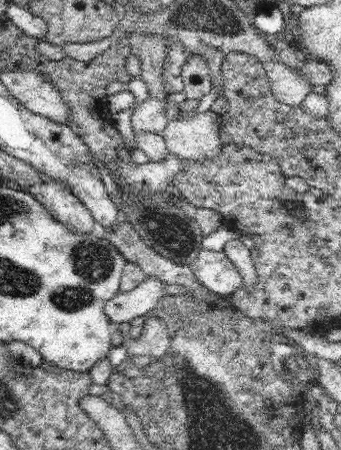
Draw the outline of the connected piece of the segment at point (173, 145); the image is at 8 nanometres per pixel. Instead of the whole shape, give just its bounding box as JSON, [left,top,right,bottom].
[162,110,221,160]

